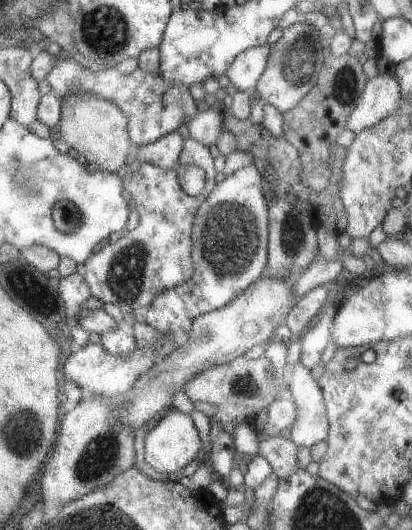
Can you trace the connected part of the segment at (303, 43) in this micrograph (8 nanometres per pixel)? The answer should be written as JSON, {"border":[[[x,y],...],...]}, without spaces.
{"border":[[[300,16],[293,24],[281,30],[280,36],[269,46],[264,70],[253,86],[253,94],[256,95],[256,98],[261,103],[266,102],[266,104],[274,106],[281,114],[291,109],[316,82],[320,67],[320,50],[322,50],[320,46],[321,39],[322,37],[311,24],[306,21],[300,21]]]}

